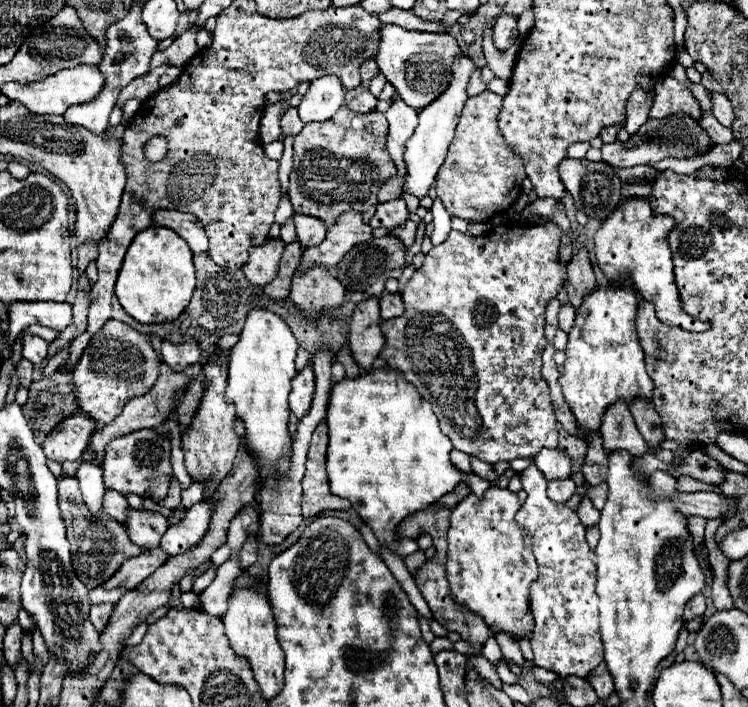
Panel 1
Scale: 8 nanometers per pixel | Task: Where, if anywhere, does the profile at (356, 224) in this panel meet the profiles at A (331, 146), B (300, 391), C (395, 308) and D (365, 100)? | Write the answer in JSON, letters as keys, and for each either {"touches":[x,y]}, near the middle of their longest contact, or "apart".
{"A":{"touches":[345,211]},"B":"apart","C":"apart","D":"apart"}

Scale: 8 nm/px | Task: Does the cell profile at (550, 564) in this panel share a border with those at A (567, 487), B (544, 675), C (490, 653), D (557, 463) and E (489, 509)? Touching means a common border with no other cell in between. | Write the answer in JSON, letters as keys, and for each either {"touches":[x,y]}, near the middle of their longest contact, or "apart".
{"A":{"touches":[550,496]},"B":{"touches":[547,669]},"C":"apart","D":{"touches":[540,470]},"E":{"touches":[529,606]}}

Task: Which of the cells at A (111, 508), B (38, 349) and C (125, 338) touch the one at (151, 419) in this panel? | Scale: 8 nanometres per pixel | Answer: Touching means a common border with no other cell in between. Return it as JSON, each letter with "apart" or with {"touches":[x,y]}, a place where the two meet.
{"A":"apart","B":"apart","C":{"touches":[132,398]}}

